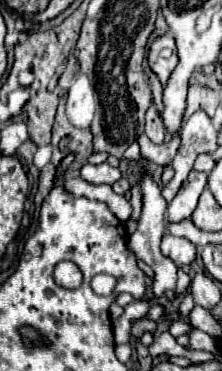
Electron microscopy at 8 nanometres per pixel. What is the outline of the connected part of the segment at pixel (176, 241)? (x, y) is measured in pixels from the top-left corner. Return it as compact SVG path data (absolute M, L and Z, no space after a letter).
M165 234L163 242L161 242L161 252L171 258L177 266L183 264L191 264L197 256L197 248L187 240L187 238L179 238L179 236L171 236Z

